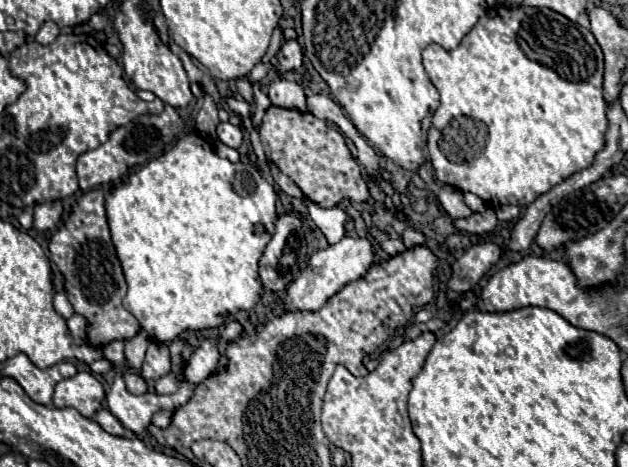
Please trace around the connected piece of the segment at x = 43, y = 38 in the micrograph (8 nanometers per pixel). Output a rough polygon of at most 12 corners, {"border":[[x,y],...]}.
{"border":[[53,21],[41,25],[35,41],[49,45],[61,31]]}

